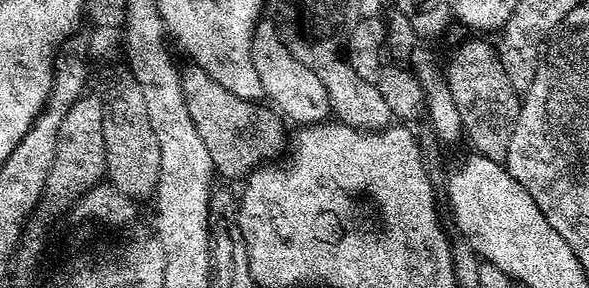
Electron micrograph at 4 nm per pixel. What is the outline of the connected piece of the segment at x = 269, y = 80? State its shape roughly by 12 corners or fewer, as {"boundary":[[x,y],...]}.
{"boundary":[[273,22],[250,38],[262,94],[294,125],[331,114],[320,77],[284,49]]}

